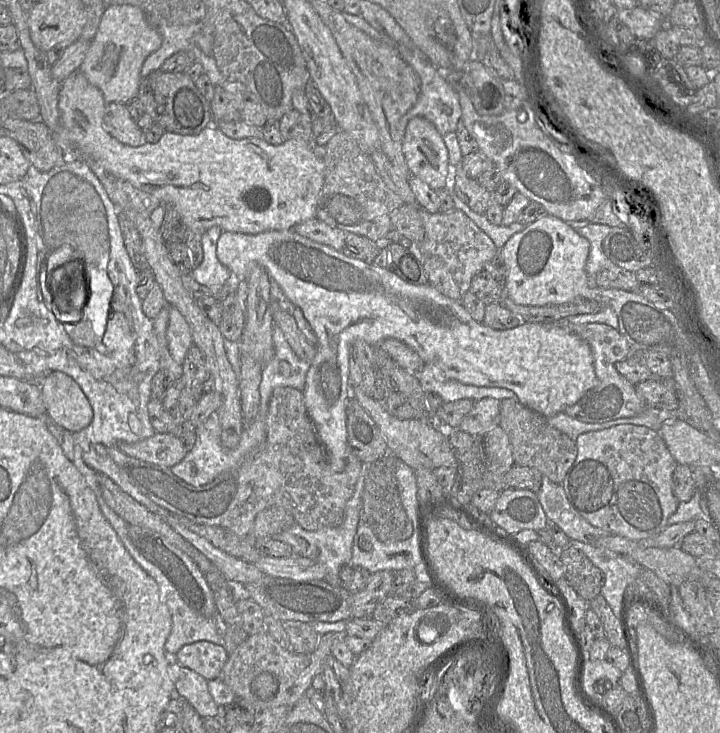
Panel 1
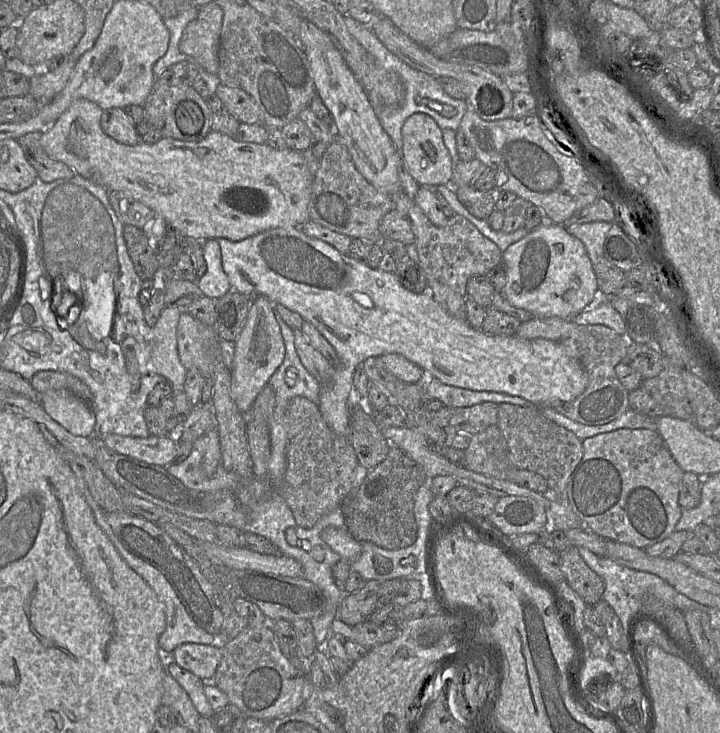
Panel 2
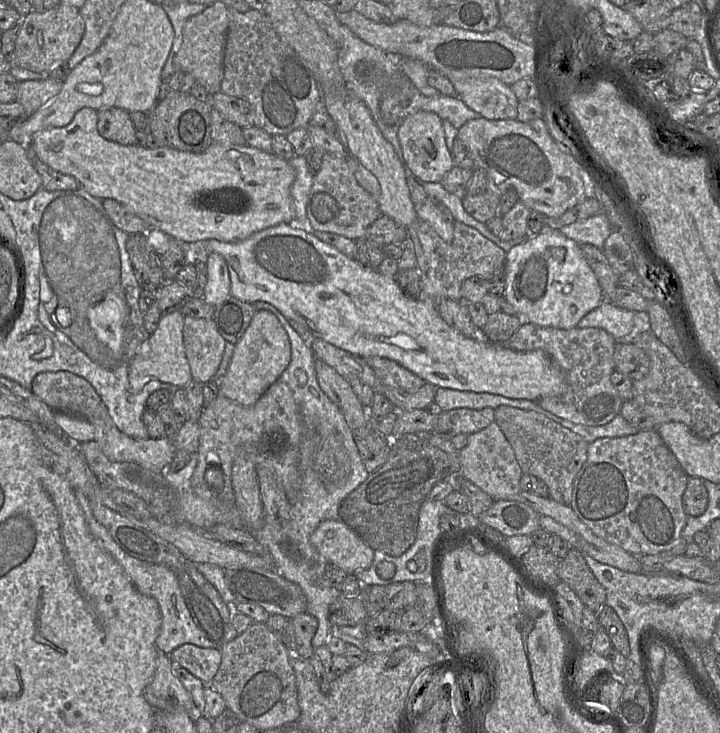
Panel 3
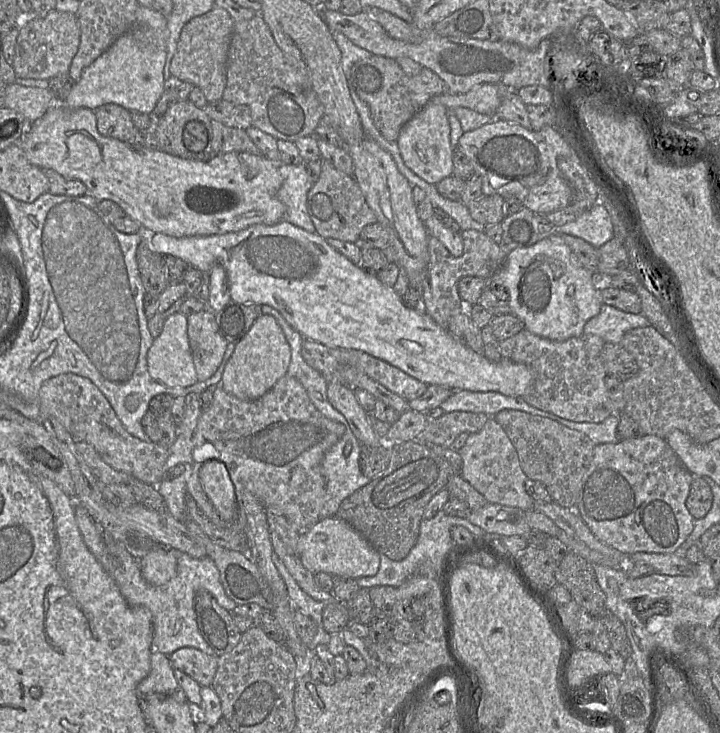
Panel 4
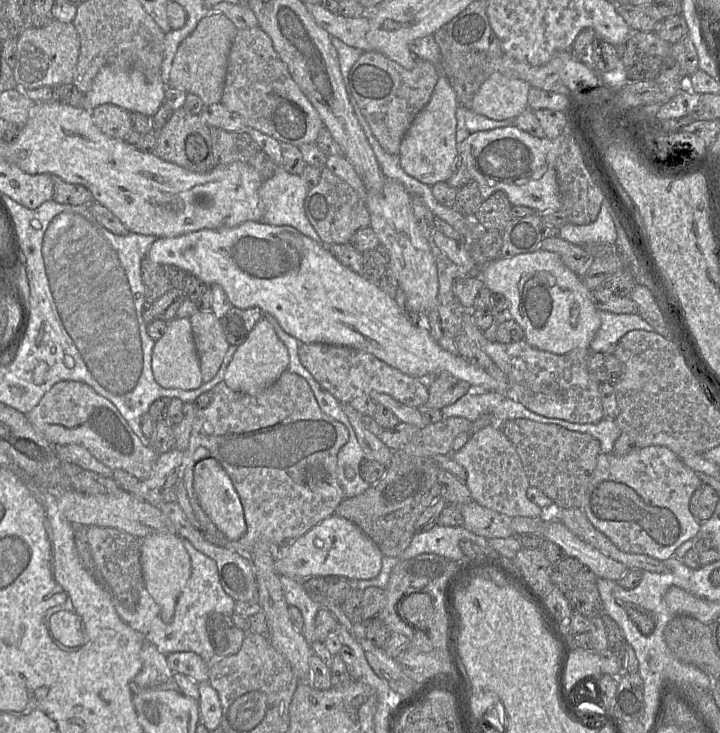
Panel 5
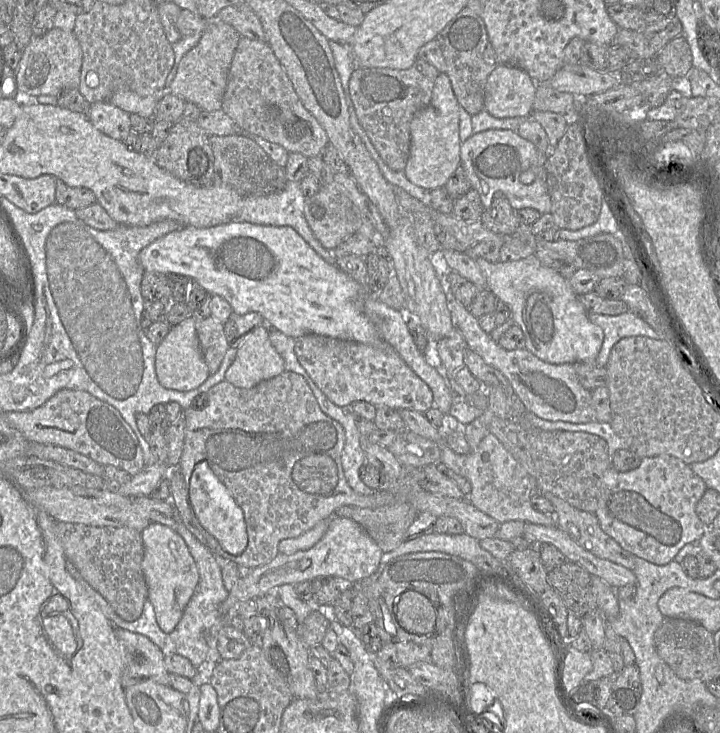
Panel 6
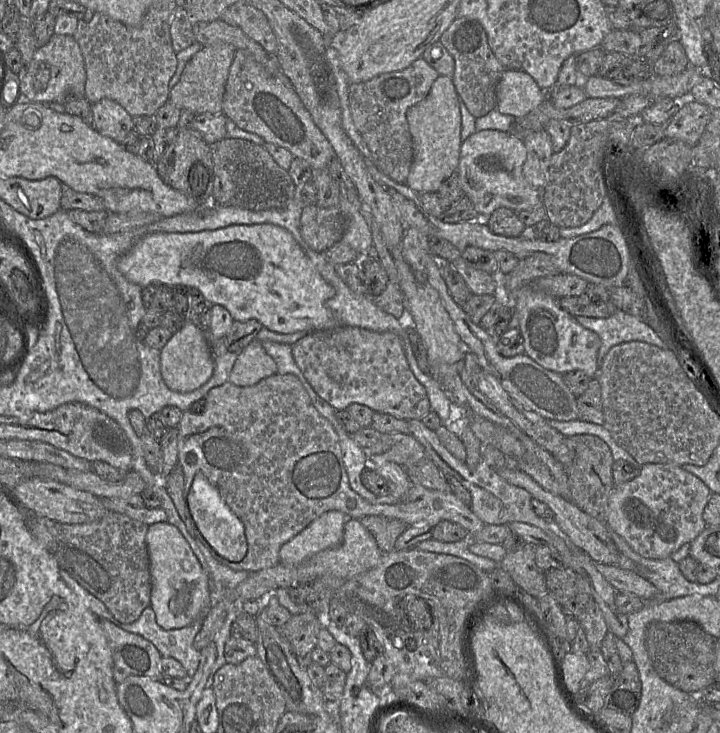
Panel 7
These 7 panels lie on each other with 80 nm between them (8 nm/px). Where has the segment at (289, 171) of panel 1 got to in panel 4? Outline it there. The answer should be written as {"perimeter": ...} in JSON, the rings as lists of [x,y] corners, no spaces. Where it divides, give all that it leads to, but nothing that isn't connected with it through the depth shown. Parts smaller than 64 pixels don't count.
{"perimeter":[[[54,104],[41,118],[30,124],[19,145],[31,164],[40,169],[52,169],[66,179],[81,181],[87,187],[87,191],[92,197],[97,201],[111,200],[118,204],[129,217],[141,224],[144,232],[162,233],[176,238],[210,236],[238,232],[256,224],[271,226],[284,221],[283,217],[286,208],[277,197],[277,193],[283,183],[283,177],[279,172],[279,164],[282,163],[273,162],[263,155],[253,155],[246,152],[229,152],[214,155],[206,162],[183,159],[160,150],[148,150],[143,146],[104,137],[97,130],[97,120],[93,110],[88,108],[70,109],[63,104]]]}

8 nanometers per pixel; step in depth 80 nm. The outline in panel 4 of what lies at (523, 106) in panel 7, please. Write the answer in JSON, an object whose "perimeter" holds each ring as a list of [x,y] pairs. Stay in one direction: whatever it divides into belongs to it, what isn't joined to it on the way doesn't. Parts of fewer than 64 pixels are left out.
{"perimeter":[[[481,84],[474,86],[469,92],[464,94],[451,94],[449,92],[442,93],[438,96],[434,96],[431,100],[435,103],[440,103],[447,107],[447,109],[454,109],[456,107],[465,107],[469,108],[475,112],[486,114],[486,115],[495,115],[502,99],[508,92],[517,92],[512,91],[504,85],[497,84]]]}

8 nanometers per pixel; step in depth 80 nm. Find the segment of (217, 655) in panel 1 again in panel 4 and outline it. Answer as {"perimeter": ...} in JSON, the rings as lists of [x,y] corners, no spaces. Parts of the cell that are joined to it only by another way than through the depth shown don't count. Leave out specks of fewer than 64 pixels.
{"perimeter":[[[192,647],[180,648],[168,657],[173,669],[178,669],[189,675],[201,687],[211,686],[219,657],[206,654]]]}

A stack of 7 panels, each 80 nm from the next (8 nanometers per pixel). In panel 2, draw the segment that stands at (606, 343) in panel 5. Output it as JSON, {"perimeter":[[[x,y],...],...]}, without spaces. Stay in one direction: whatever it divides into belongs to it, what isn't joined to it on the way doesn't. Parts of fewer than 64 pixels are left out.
{"perimeter":[[[599,289],[590,304],[572,317],[579,325],[601,324],[622,335],[626,332],[625,323],[620,313],[607,302],[608,296]]]}

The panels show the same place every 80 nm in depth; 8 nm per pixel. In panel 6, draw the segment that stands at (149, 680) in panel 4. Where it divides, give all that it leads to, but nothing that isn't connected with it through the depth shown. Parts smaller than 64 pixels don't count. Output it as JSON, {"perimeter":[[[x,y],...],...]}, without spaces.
{"perimeter":[[[114,627],[114,634],[123,645],[125,666],[121,675],[121,684],[125,689],[142,680],[152,680],[164,686],[170,686],[169,672],[164,665],[161,650],[146,636]]]}

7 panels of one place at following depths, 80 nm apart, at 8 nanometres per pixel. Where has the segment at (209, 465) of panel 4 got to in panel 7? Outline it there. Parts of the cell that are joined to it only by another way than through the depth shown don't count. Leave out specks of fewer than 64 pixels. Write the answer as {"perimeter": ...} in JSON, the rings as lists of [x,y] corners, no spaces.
{"perimeter":[[[202,473],[194,476],[187,505],[197,528],[213,550],[230,562],[243,560],[248,548],[244,525]]]}

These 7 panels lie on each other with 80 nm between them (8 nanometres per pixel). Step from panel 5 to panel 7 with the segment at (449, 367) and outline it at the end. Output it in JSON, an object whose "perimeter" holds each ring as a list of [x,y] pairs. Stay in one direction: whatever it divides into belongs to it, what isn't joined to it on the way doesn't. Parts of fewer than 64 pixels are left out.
{"perimeter":[[[272,224],[231,225],[213,231],[189,233],[153,233],[138,240],[117,263],[118,270],[141,288],[162,283],[173,288],[197,290],[209,304],[226,308],[234,321],[255,319],[273,332],[290,334],[298,331],[326,331],[342,326],[326,305],[334,295],[330,286],[292,234]]]}

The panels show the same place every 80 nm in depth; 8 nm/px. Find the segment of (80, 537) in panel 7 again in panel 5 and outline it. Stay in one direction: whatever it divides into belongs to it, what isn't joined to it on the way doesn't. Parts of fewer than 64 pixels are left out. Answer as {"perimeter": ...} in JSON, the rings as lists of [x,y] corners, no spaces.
{"perimeter":[[[87,526],[86,536],[93,560],[92,575],[96,581],[110,594],[114,601],[119,601],[128,609],[134,609],[139,601],[141,589],[145,587],[140,563],[142,539],[115,528],[99,526]]]}

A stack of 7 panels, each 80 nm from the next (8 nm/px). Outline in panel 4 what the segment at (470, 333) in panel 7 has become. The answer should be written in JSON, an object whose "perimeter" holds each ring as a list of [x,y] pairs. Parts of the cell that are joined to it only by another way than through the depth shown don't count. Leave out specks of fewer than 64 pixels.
{"perimeter":[[[524,328],[511,338],[499,342],[499,348],[503,359],[524,364],[531,370],[533,383],[530,391],[522,397],[529,405],[574,422],[601,423],[615,413],[605,385],[607,373],[601,362],[601,350],[605,343],[601,337],[591,334],[553,341]]]}

